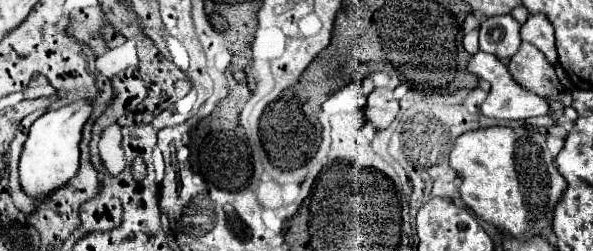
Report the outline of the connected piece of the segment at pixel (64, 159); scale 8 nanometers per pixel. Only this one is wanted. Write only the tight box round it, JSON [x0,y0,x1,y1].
[20,101,92,201]

